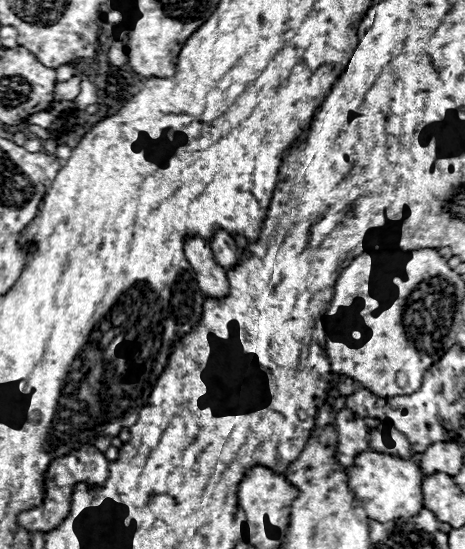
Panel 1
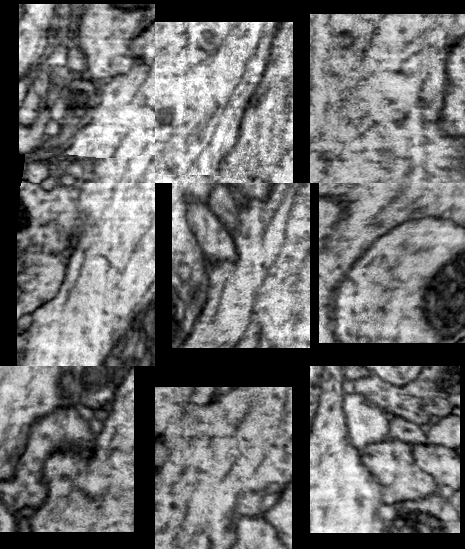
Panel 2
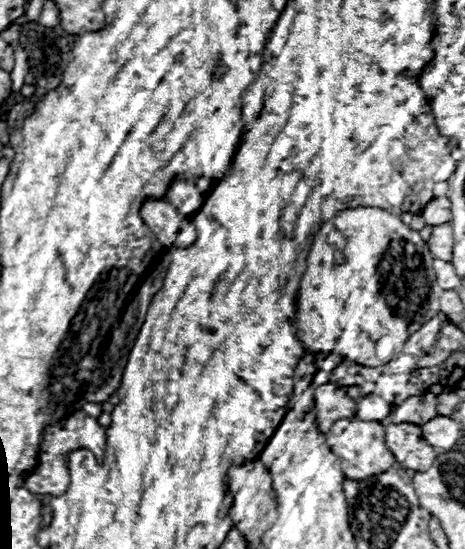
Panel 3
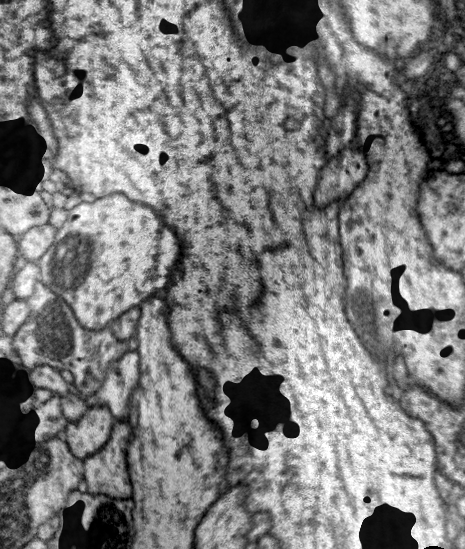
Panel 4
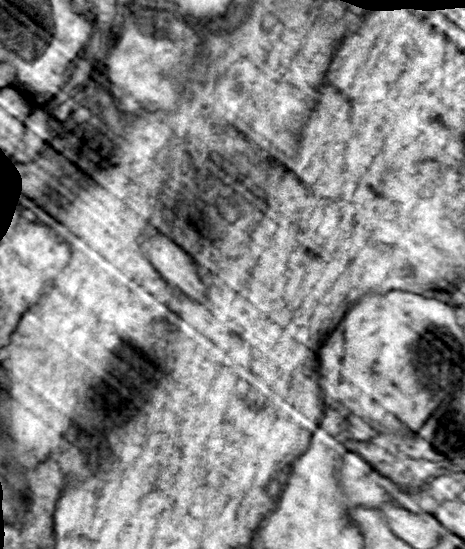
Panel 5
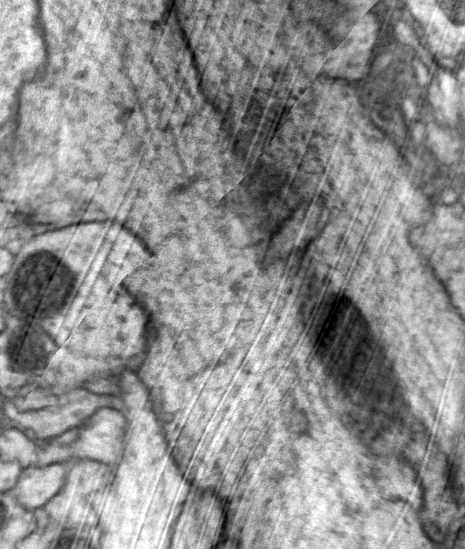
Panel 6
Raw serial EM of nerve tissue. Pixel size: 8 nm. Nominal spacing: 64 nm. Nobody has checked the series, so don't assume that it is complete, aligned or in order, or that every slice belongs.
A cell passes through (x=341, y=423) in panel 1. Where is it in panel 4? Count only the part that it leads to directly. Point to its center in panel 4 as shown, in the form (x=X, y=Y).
(x=117, y=387)

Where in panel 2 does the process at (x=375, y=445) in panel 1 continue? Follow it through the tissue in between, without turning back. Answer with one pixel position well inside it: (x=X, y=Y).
(x=408, y=432)

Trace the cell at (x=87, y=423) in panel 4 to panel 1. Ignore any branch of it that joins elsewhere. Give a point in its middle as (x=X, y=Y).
(x=442, y=496)

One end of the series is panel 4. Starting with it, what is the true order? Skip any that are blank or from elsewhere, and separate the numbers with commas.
4, 5, 6, 2, 3, 1

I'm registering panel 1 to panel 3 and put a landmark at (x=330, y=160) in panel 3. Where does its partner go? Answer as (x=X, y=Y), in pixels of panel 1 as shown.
(x=383, y=200)

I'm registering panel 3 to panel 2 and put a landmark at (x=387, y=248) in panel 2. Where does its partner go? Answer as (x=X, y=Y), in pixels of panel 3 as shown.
(x=335, y=233)

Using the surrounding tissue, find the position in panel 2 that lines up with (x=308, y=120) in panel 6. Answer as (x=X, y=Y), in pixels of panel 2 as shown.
(x=152, y=116)

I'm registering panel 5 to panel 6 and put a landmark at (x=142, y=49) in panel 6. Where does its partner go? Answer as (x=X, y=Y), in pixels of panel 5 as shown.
(x=361, y=129)

